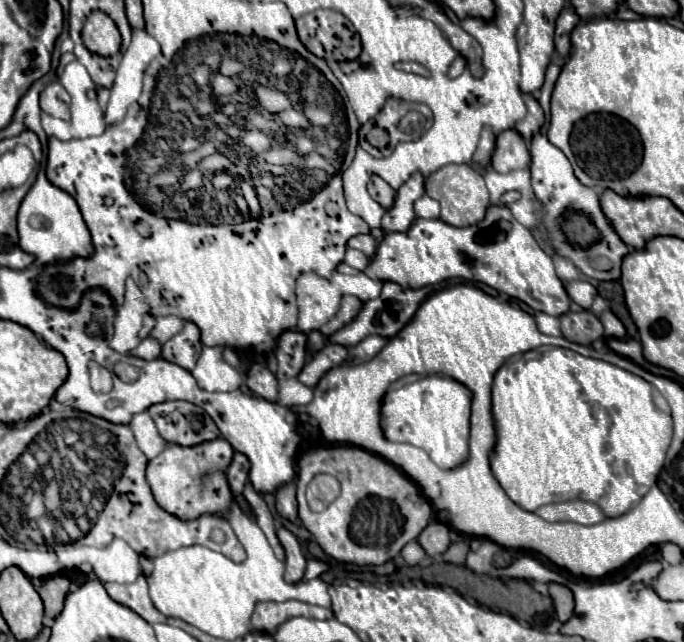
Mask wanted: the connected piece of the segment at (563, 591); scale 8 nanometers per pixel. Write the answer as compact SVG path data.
M549 583L549 595L555 603L555 613L557 613L559 621L563 621L563 623L569 621L573 615L573 607L575 607L571 589L565 585L559 585L559 583Z

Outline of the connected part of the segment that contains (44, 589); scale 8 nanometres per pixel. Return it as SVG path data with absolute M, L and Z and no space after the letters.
M51 575L51 577L47 577L47 579L41 581L39 595L43 599L45 617L47 619L53 619L53 617L57 617L61 613L65 595L69 591L69 585L71 585L71 581L65 575Z

